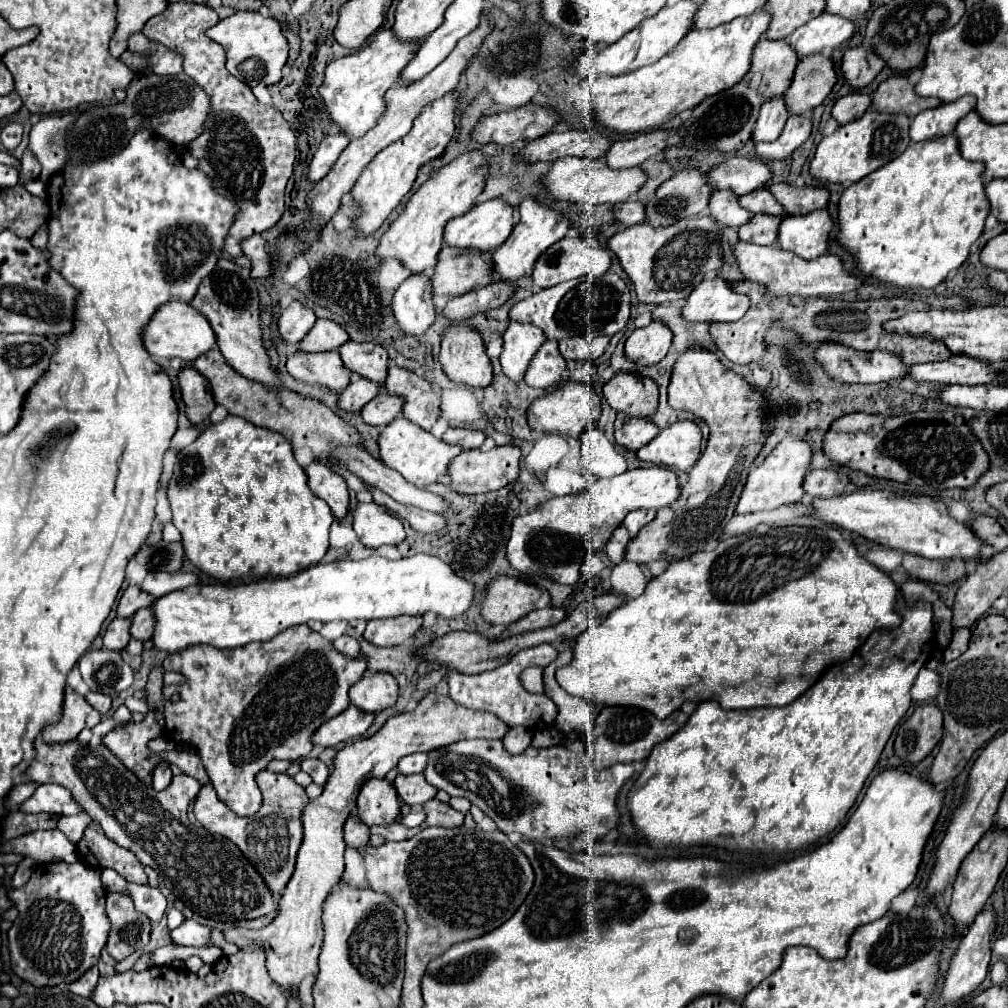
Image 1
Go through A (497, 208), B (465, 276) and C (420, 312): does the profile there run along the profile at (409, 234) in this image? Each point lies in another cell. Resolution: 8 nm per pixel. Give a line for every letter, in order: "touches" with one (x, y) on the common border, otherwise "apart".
A: touches (452, 218)
B: touches (436, 258)
C: touches (420, 272)

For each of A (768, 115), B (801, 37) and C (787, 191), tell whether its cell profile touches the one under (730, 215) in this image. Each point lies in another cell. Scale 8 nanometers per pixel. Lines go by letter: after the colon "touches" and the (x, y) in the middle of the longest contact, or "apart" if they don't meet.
A: apart
B: apart
C: apart

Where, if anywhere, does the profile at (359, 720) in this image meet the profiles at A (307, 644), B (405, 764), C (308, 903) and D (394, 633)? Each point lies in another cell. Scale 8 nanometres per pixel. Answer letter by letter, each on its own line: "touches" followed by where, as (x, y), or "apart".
A: touches (326, 720)
B: apart
C: touches (353, 739)
D: apart

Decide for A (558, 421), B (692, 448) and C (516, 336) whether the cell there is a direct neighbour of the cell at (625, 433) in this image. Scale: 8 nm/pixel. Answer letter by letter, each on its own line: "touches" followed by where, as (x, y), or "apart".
A: apart
B: touches (648, 441)
C: apart

